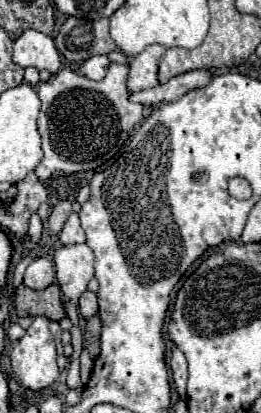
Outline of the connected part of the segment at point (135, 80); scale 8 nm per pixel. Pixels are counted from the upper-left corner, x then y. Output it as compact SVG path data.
M153 44L147 46L141 54L137 54L131 62L129 62L129 76L127 76L127 88L131 92L139 92L145 88L153 88L157 86L157 64L159 58L165 54L165 46L161 44Z

